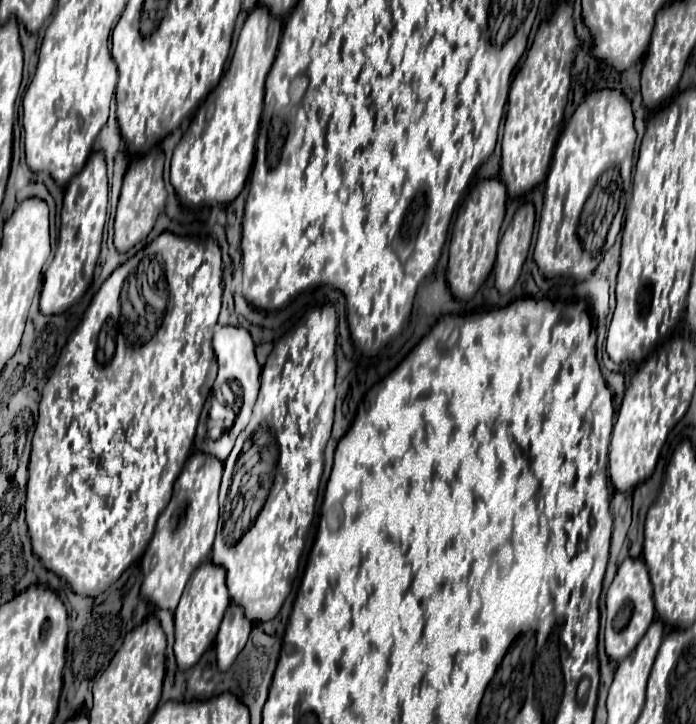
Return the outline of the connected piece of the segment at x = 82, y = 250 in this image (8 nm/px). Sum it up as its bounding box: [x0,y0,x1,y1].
[41,151,109,313]

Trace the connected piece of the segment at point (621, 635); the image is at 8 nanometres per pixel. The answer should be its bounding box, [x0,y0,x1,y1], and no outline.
[605,559,655,661]

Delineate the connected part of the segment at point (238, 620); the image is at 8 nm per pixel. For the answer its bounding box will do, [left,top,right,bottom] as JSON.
[215,605,253,671]

